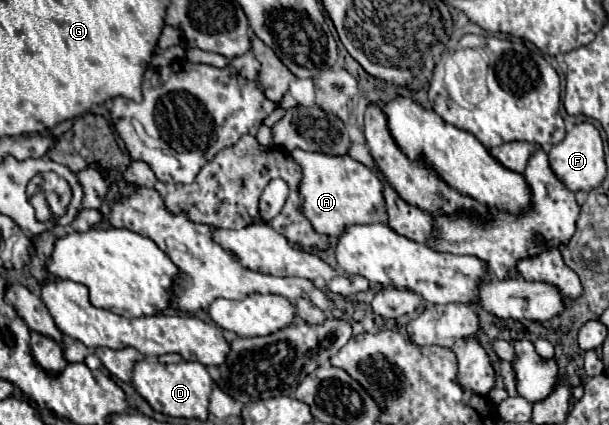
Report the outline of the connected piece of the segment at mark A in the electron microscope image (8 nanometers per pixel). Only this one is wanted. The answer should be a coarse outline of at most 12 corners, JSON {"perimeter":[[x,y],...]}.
{"perimeter":[[290,154],[316,232],[388,222],[384,186],[350,156]]}

